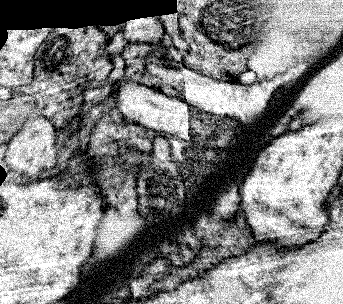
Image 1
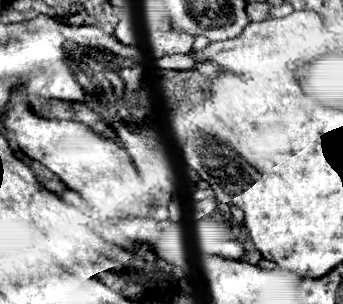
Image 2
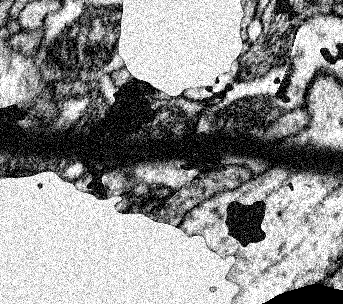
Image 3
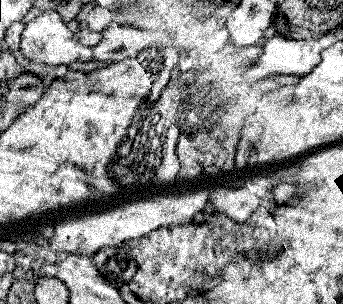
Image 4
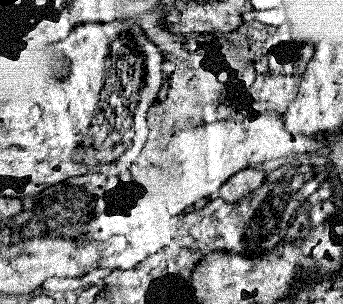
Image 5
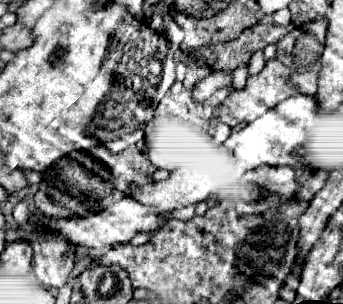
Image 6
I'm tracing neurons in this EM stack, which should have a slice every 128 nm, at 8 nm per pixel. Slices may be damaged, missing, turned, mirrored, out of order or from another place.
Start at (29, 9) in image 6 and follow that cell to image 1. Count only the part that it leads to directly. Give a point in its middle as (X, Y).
(143, 25)

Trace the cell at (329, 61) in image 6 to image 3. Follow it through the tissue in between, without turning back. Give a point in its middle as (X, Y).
(335, 124)

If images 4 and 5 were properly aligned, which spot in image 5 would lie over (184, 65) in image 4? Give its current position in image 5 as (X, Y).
(162, 71)

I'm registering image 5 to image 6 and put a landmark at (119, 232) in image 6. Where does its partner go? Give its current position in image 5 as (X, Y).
(109, 260)

